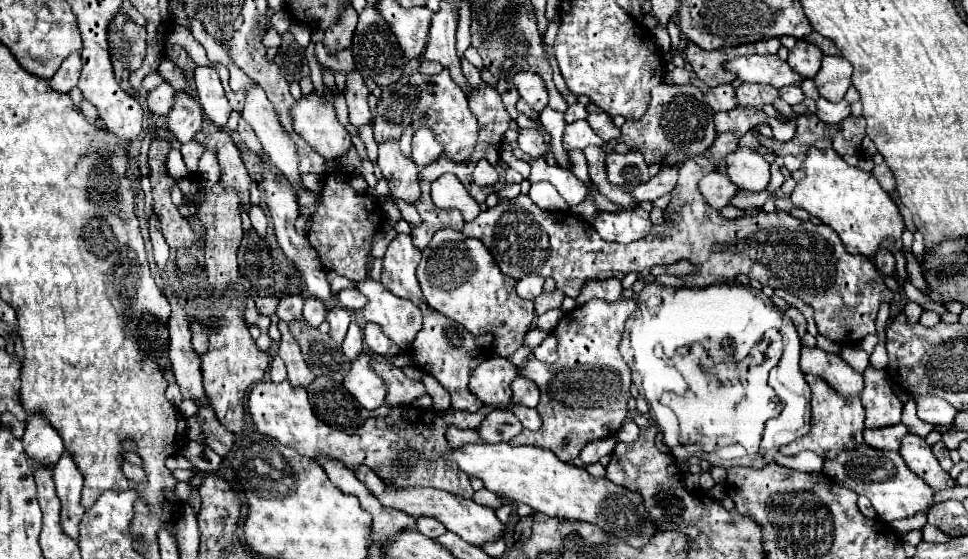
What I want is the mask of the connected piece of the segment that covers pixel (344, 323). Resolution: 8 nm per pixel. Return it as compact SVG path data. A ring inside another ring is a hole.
M332 308L328 312L328 324L330 324L330 336L332 340L336 342L344 342L346 338L346 332L348 332L348 326L350 326L350 314L346 308Z

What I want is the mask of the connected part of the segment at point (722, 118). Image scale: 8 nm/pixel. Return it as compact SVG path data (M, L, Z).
M738 106L730 112L714 114L714 124L718 134L736 132L738 136L744 136L748 130L762 123L767 123L767 115L762 110L752 110L752 106Z

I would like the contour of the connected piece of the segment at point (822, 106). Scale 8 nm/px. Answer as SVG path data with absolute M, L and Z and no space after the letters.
M818 98L818 100L816 100L816 106L818 106L816 116L818 116L822 122L828 122L828 124L838 124L838 122L842 122L844 118L850 116L850 104L848 104L846 100L834 104L834 102L828 102L828 100L824 100L824 98Z

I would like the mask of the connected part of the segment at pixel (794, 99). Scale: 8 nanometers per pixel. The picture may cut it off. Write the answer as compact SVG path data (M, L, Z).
M788 86L788 88L780 88L780 98L786 100L788 104L800 104L804 102L804 94L802 94L802 88L800 86Z

